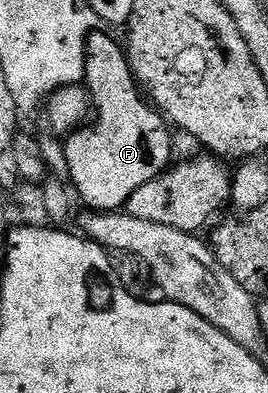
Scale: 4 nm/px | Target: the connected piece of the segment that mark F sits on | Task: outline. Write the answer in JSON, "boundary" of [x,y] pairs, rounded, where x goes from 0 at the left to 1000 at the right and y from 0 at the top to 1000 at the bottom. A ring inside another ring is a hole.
{"boundary":[[[347,81],[321,102],[310,206],[347,252],[354,298],[239,354],[235,422],[257,430],[269,481],[280,494],[287,481],[336,537],[437,539],[474,519],[489,489],[634,430],[646,351],[631,344],[634,313],[534,247],[455,109],[448,117],[377,84]]]}

